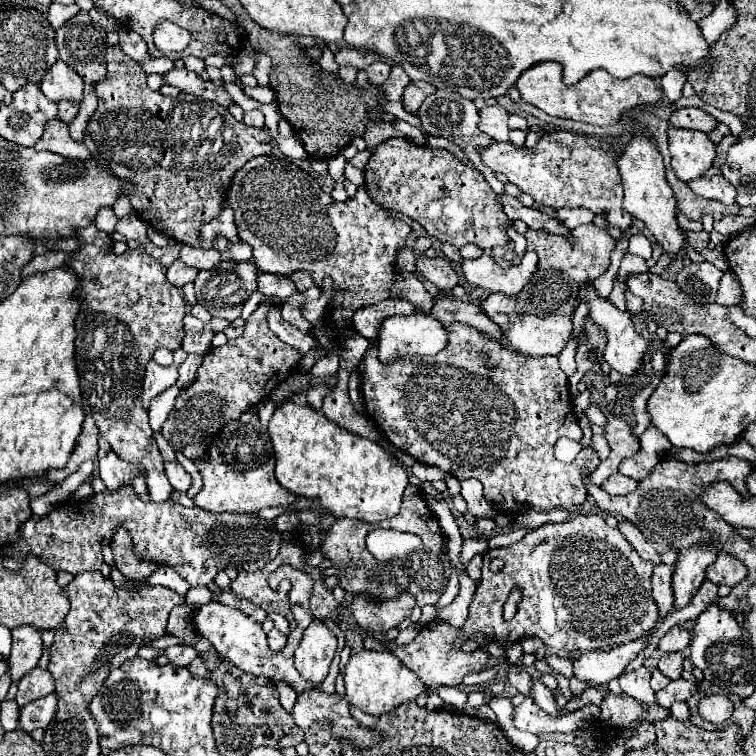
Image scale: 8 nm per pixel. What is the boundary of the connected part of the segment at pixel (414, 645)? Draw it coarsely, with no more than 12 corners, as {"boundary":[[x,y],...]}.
{"boundary":[[426,624],[410,644],[386,640],[424,682],[460,686],[486,668],[486,650],[454,648],[458,630]]}

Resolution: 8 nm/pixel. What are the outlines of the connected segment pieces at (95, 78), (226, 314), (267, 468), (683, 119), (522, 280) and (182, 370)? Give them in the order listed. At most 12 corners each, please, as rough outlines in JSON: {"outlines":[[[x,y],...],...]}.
{"outlines":[[[80,12],[56,32],[60,60],[84,80],[84,126],[106,76],[106,32]],[[224,260],[200,270],[198,304],[234,322],[258,290],[252,262]],[[256,408],[228,422],[196,462],[208,512],[298,500],[274,476]],[[678,108],[670,126],[710,132],[716,120],[700,108]],[[526,252],[510,268],[486,254],[462,262],[470,284],[518,296],[532,280],[538,256]],[[190,354],[178,366],[178,388],[194,382],[196,370],[202,364],[202,356]]]}

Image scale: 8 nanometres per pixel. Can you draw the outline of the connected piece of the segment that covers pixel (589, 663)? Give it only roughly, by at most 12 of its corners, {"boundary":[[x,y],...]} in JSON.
{"boundary":[[638,638],[610,652],[572,660],[586,684],[608,684],[644,650]]}

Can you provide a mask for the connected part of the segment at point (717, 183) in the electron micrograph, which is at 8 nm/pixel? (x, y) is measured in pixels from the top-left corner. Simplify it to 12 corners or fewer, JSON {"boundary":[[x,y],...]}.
{"boundary":[[720,174],[688,182],[694,194],[734,204],[736,188]]}

